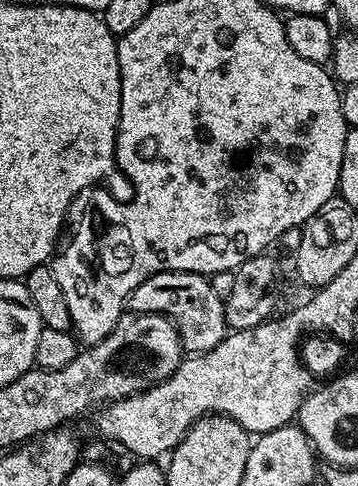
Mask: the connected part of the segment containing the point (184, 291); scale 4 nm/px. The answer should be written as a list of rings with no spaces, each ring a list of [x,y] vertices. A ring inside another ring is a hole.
[[[178,269],[153,273],[131,291],[127,309],[130,313],[162,313],[173,322],[186,346],[197,345],[193,347],[201,351],[215,347],[227,332],[222,298],[214,293],[210,278],[203,273]]]

